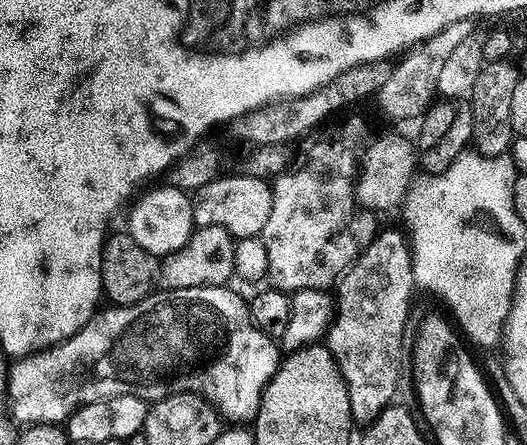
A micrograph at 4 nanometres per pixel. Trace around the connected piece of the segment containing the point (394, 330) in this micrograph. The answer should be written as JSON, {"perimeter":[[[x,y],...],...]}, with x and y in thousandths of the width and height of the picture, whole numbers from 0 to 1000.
{"perimeter":[[[723,517],[636,638],[634,706],[619,755],[619,778],[630,791],[657,856],[668,937],[677,953],[708,951],[717,928],[725,928],[750,899],[744,894],[751,888],[751,858],[759,852],[759,778],[767,771],[767,733],[774,726],[782,654],[789,652],[789,625],[782,611],[782,557],[765,517]]]}

